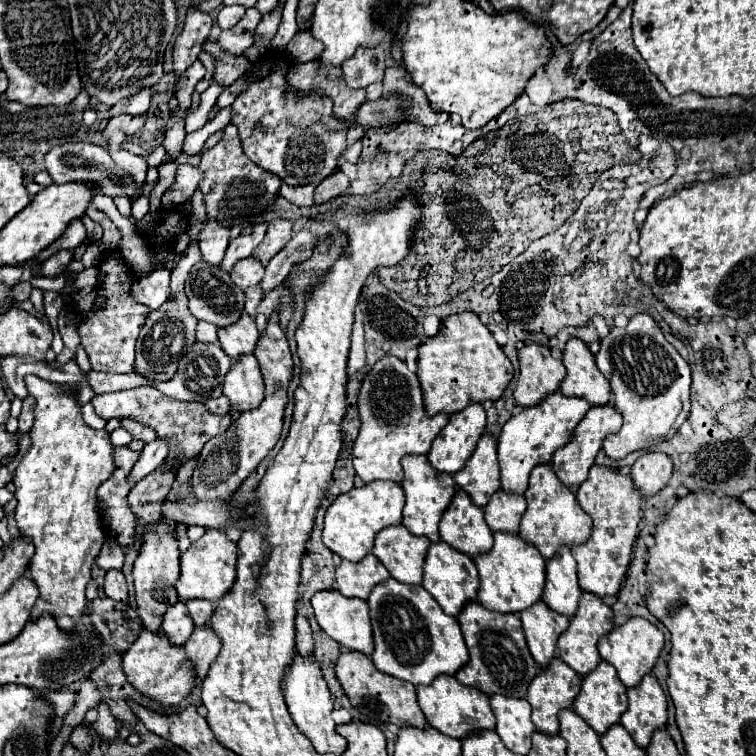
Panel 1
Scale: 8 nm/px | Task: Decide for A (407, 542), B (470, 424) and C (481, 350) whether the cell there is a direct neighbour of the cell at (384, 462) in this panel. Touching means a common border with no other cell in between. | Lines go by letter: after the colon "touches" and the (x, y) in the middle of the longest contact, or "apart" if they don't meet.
A: apart
B: touches (437, 435)
C: touches (423, 401)

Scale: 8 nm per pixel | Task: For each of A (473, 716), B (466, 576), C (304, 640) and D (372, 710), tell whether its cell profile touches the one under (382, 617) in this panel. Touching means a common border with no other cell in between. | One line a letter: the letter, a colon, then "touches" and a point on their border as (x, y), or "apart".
A: touches (434, 679)
B: touches (437, 602)
C: apart
D: touches (390, 675)

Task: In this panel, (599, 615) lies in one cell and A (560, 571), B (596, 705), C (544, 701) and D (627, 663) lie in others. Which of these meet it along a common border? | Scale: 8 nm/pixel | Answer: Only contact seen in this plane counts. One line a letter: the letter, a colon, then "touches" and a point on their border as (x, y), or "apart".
A: touches (578, 605)
B: touches (592, 670)
C: touches (569, 666)
D: touches (598, 642)

